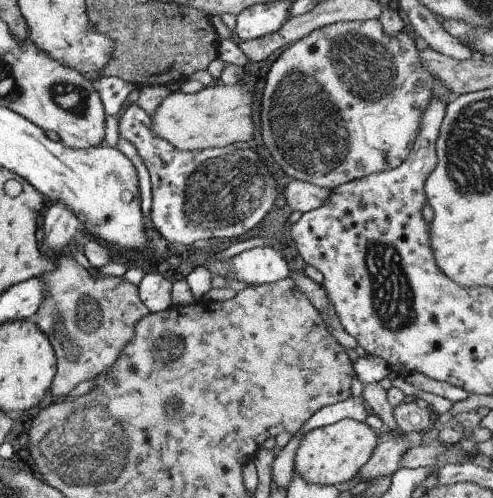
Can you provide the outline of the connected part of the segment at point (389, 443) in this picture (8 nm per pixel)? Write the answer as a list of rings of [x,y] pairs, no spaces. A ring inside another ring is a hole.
[[[397,433],[394,438],[386,440],[386,442],[379,441],[378,446],[374,448],[374,454],[370,456],[370,460],[364,464],[364,468],[360,470],[362,478],[369,481],[373,478],[390,478],[398,469],[400,469],[400,460],[403,454],[412,447],[408,442],[405,434]]]

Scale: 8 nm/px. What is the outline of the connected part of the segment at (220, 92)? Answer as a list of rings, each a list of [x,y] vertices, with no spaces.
[[[243,81],[242,84],[225,85],[212,83],[197,93],[186,94],[174,90],[168,94],[156,112],[151,114],[152,134],[168,140],[174,148],[180,150],[200,150],[216,147],[232,146],[236,142],[246,142],[254,134],[252,121],[254,90],[252,81]]]

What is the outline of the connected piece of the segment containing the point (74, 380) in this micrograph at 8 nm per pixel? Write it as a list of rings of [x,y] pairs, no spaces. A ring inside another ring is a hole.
[[[64,255],[55,262],[56,270],[42,276],[48,292],[32,319],[48,336],[56,354],[57,371],[49,390],[57,400],[66,398],[80,382],[96,379],[109,370],[134,338],[137,322],[151,312],[140,300],[138,287],[125,277],[94,278],[78,267],[76,259]]]

